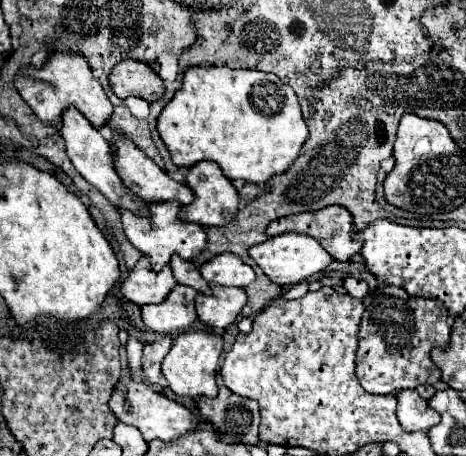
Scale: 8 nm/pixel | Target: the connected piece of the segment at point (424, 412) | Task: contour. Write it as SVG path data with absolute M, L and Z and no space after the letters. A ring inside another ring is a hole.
M396 390L394 396L398 400L396 416L404 426L404 430L426 432L440 422L438 414L428 406L428 402L416 390Z

